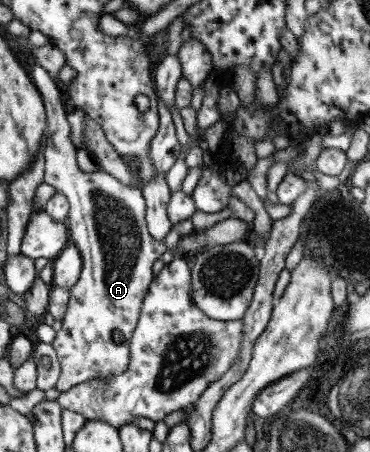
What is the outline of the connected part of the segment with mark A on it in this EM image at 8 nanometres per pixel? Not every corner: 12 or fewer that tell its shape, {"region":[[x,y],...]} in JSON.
{"region":[[37,63],[43,182],[80,255],[50,346],[68,390],[124,373],[159,256],[139,188],[84,174]]}

